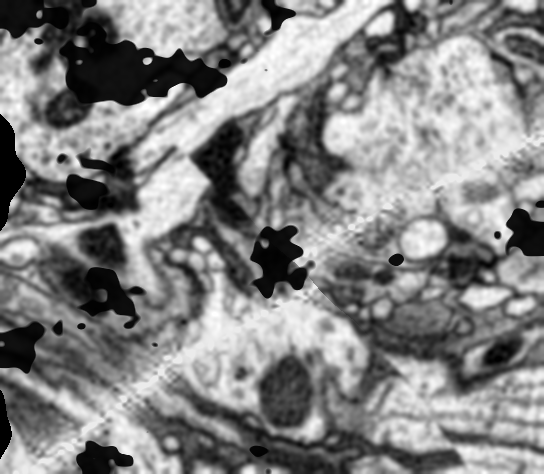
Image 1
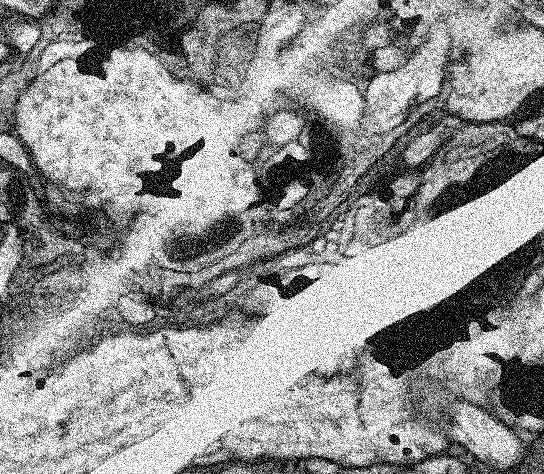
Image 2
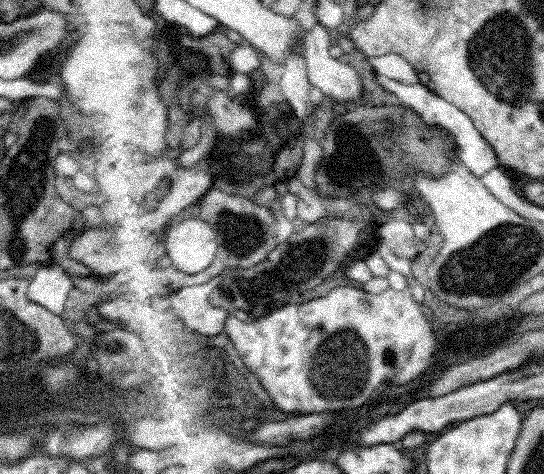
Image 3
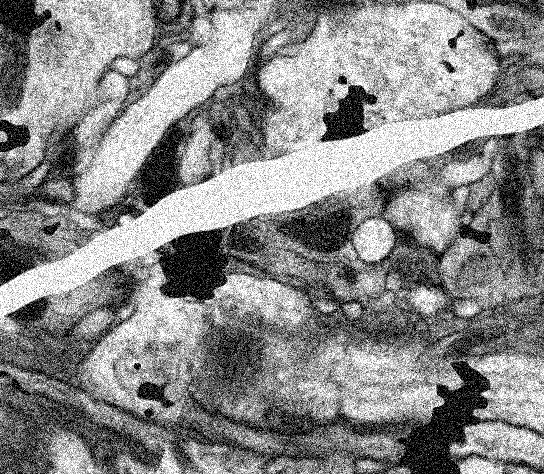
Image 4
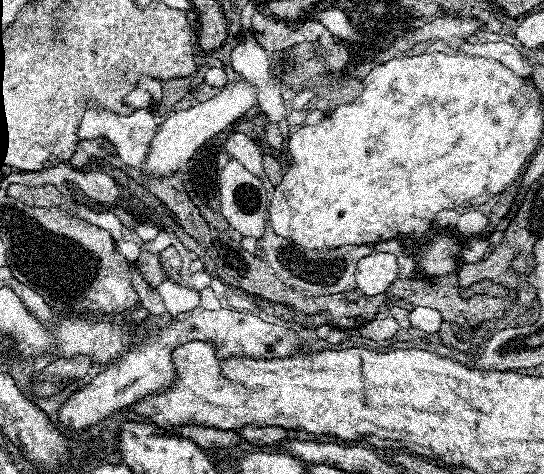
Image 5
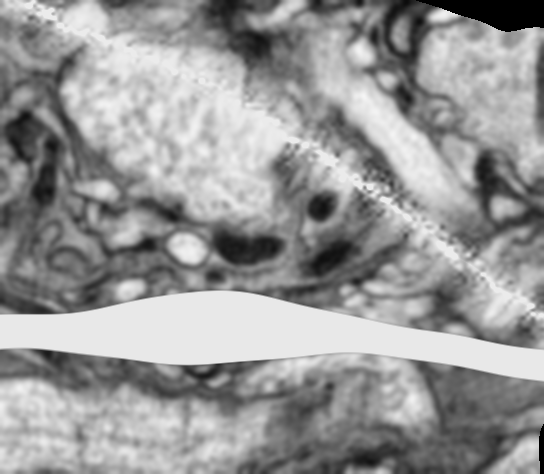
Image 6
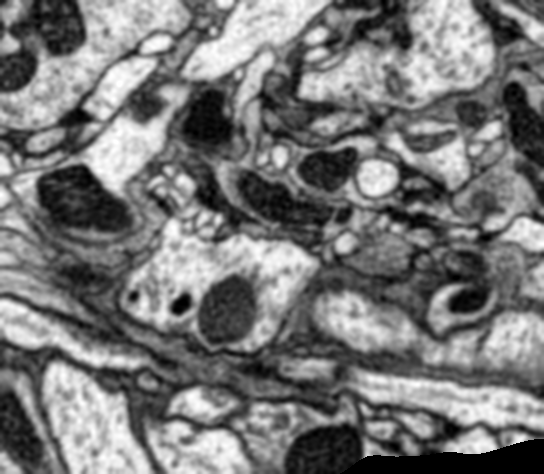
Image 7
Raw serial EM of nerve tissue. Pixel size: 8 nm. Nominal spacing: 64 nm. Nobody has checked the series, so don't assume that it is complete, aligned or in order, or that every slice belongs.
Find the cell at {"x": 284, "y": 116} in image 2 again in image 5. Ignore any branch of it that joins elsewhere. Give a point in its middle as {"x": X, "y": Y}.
{"x": 239, "y": 146}

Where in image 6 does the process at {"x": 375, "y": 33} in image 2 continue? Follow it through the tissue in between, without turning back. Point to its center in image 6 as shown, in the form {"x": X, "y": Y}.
{"x": 444, "y": 121}

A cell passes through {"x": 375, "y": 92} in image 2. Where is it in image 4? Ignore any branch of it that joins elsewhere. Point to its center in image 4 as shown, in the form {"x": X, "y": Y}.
{"x": 83, "y": 162}

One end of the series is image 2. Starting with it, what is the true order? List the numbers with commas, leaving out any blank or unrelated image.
2, 5, 6, 4, 1, 7, 3

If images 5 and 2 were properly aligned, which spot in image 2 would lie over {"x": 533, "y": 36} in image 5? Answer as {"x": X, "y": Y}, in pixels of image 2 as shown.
{"x": 23, "y": 40}

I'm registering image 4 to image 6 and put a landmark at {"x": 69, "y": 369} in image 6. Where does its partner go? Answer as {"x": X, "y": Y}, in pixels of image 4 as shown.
{"x": 472, "y": 341}

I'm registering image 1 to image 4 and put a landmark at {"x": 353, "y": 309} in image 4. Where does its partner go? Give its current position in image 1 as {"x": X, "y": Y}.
{"x": 382, "y": 306}

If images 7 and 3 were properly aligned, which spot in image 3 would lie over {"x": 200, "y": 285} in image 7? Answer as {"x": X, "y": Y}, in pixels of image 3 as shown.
{"x": 374, "y": 337}

